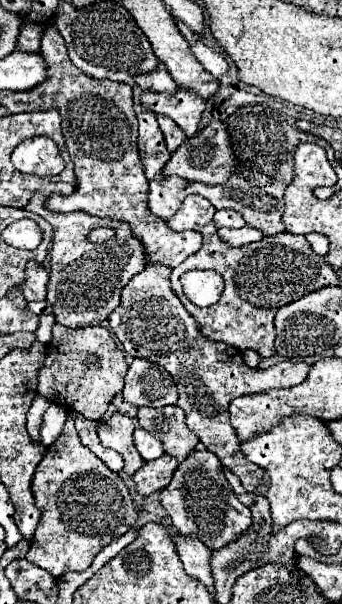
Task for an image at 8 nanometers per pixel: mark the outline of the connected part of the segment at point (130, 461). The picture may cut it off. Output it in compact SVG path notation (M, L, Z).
M114 414L110 418L110 422L100 424L100 428L98 428L100 442L108 448L114 448L118 454L122 454L124 472L130 476L144 464L142 456L138 454L138 450L132 442L134 428L136 428L136 422L128 416L122 416L122 414Z

